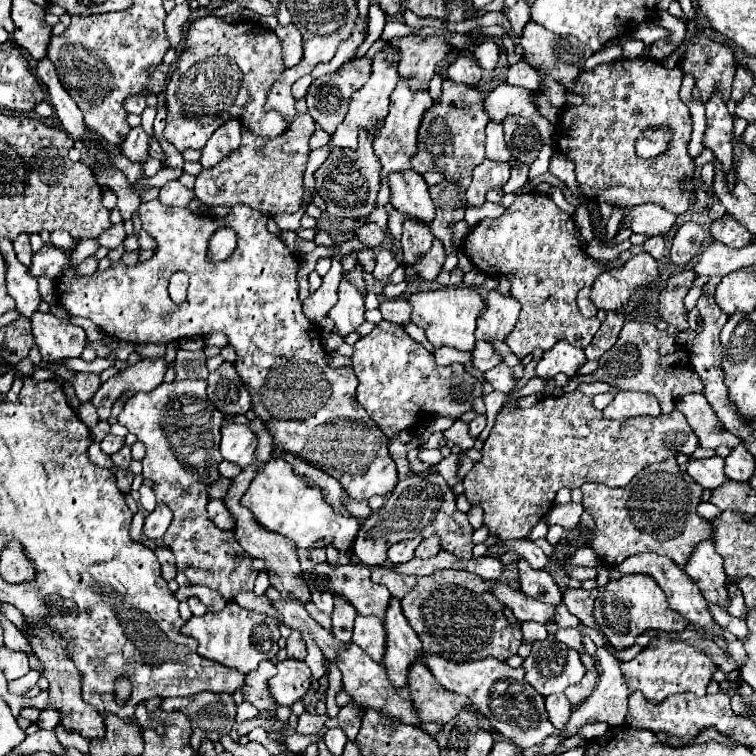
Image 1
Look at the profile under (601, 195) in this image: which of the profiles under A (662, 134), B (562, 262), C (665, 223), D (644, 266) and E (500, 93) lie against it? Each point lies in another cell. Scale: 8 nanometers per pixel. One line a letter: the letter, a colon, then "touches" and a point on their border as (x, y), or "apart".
A: touches (647, 129)
B: apart
C: touches (647, 203)
D: apart
E: touches (553, 135)

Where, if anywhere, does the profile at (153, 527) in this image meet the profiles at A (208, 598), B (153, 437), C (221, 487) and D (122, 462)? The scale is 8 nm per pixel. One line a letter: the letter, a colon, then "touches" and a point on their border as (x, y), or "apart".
A: apart
B: touches (171, 518)
C: apart
D: apart

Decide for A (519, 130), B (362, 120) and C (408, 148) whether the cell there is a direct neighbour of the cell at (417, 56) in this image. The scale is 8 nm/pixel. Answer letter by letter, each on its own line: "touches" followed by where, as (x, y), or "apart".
A: apart
B: touches (396, 72)
C: touches (409, 86)

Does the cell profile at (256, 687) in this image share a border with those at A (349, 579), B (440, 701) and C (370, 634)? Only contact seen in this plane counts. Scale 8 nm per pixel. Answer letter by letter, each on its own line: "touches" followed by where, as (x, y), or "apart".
A: apart
B: apart
C: apart

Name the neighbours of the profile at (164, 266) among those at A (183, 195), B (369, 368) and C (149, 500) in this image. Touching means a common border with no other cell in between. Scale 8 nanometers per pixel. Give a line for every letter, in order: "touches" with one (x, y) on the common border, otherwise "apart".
A: touches (171, 205)
B: touches (364, 408)
C: apart

